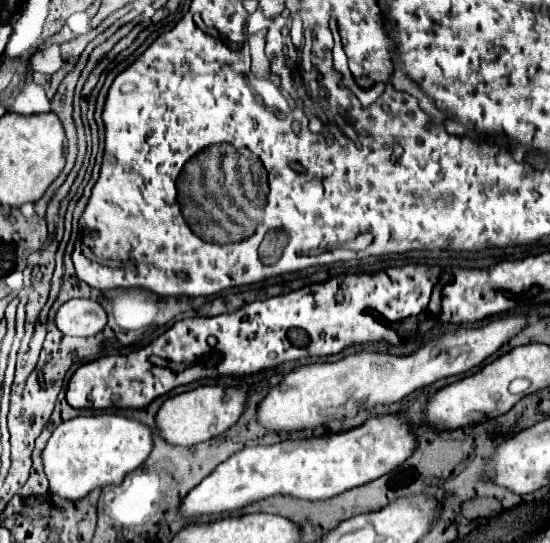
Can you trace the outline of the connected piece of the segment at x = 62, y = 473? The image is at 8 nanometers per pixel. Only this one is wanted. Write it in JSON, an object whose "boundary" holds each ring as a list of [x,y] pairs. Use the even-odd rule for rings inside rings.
{"boundary":[[[120,414],[78,416],[54,428],[42,458],[50,490],[68,500],[80,500],[90,490],[120,484],[124,476],[136,470],[152,452],[152,430],[140,420]]]}

